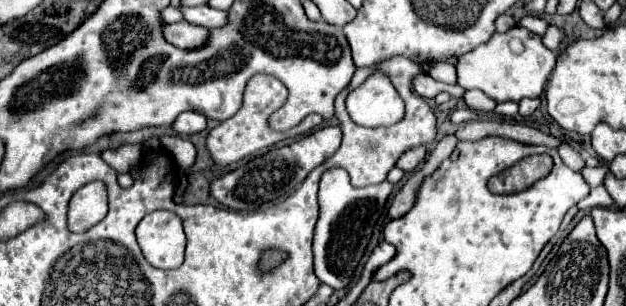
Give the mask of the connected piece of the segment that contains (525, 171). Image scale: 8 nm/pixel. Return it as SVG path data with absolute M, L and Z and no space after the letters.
M527 156L515 166L503 170L501 174L493 176L489 180L489 190L493 194L511 194L511 192L521 192L529 186L533 186L541 176L549 174L549 156Z

